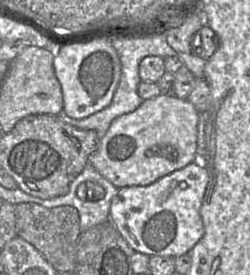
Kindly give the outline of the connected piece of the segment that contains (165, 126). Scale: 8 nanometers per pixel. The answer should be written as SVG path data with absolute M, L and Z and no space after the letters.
M160 93L154 98L143 100L134 111L116 117L99 141L96 150L89 156L89 163L117 188L133 185L147 186L195 161L198 120L199 111L188 99Z

